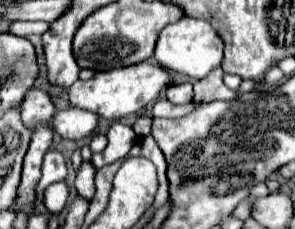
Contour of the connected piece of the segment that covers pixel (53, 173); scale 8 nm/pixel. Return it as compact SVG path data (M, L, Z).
M49 150L45 154L45 160L43 160L43 176L41 176L39 184L37 184L37 210L39 212L45 210L45 206L43 206L43 192L45 192L45 188L55 184L55 182L65 180L65 176L67 176L65 158L57 150Z

